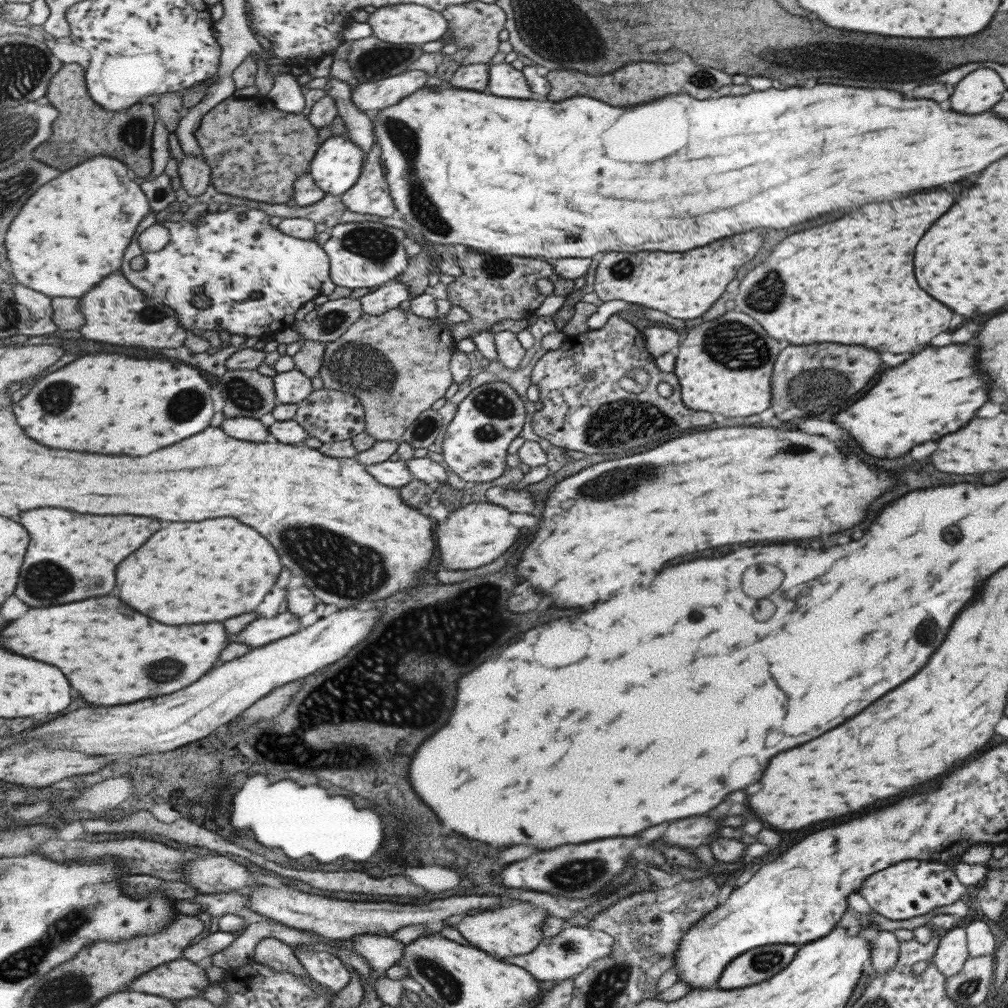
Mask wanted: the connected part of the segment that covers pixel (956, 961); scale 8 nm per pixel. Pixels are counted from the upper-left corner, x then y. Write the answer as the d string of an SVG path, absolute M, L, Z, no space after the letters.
M951 927L939 939L937 950L930 958L932 964L943 976L953 976L962 969L967 960L967 940L963 927Z

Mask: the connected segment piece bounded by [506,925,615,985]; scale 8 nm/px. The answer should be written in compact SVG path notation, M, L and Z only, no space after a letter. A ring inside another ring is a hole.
M575 925L565 927L559 934L543 938L539 947L531 954L512 957L506 961L511 964L521 965L526 968L537 980L545 981L550 985L552 982L563 982L568 978L574 978L585 972L591 964L609 956L613 952L615 938L608 932L595 930L589 926Z

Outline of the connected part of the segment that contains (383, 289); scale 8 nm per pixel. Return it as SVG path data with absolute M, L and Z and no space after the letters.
M396 280L381 285L359 299L364 312L371 315L389 312L389 310L397 308L401 302L411 301L408 286L404 282Z

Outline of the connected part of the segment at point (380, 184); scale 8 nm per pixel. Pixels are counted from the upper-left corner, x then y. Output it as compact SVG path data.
M375 143L366 156L362 175L355 186L341 196L351 212L390 218L398 210L383 166L382 146Z

